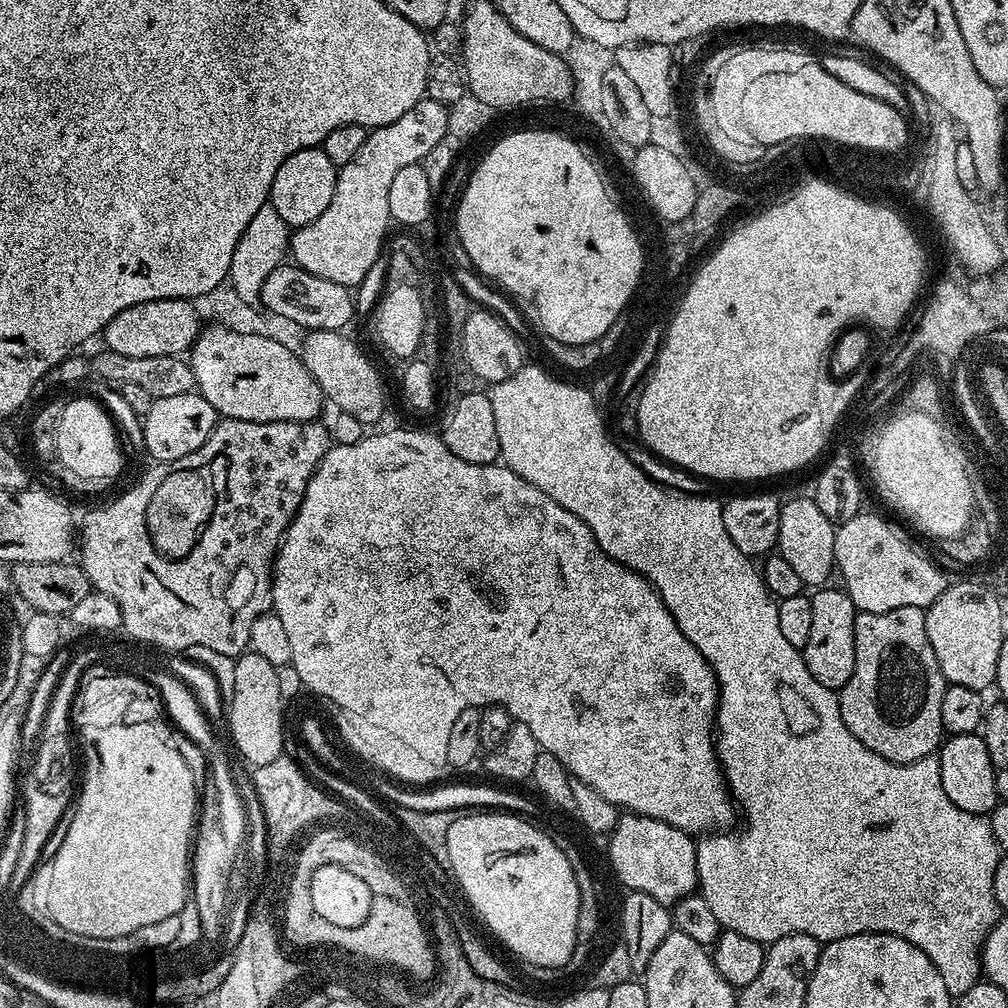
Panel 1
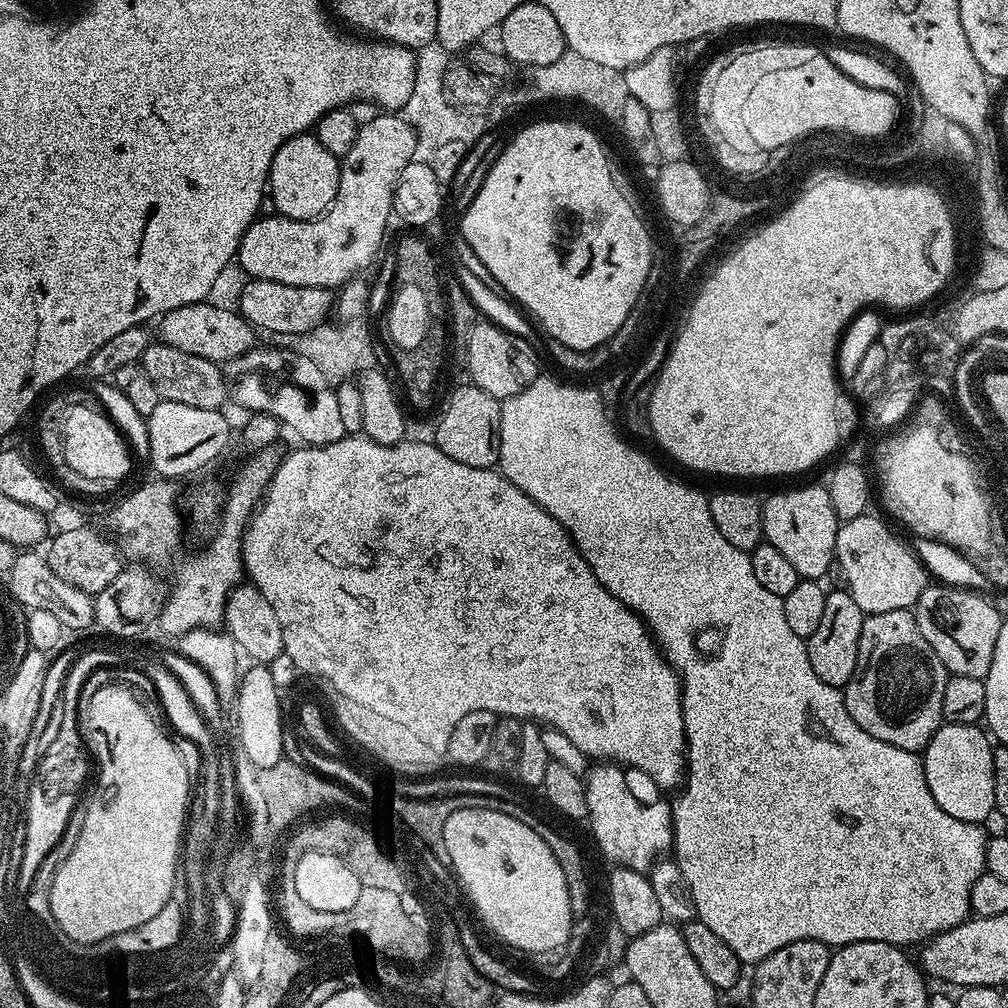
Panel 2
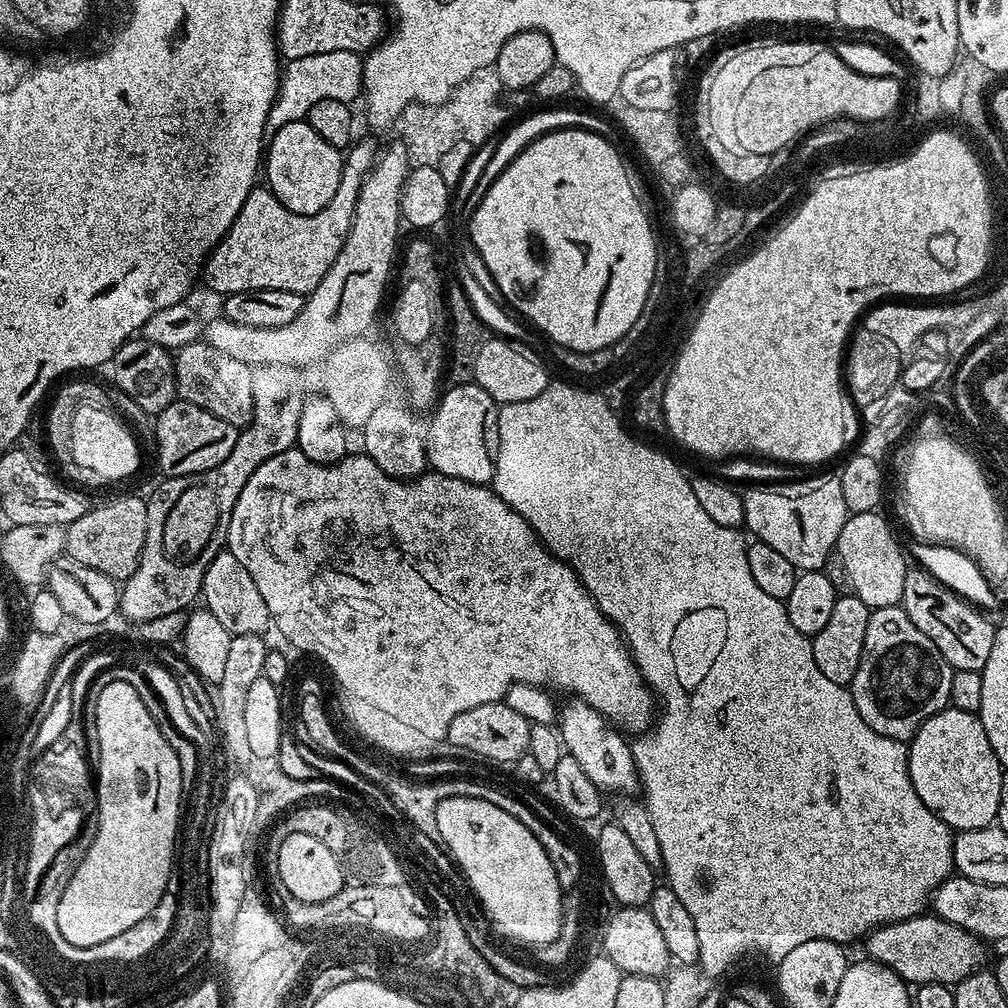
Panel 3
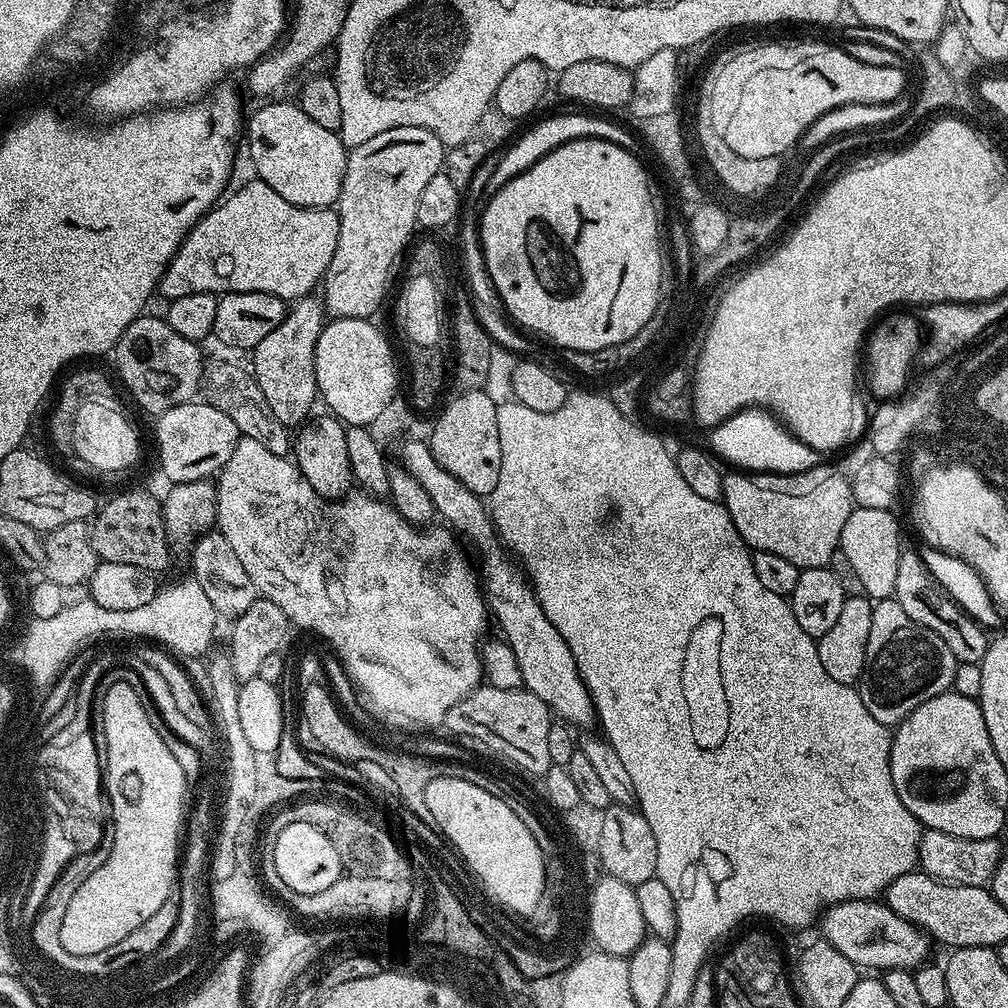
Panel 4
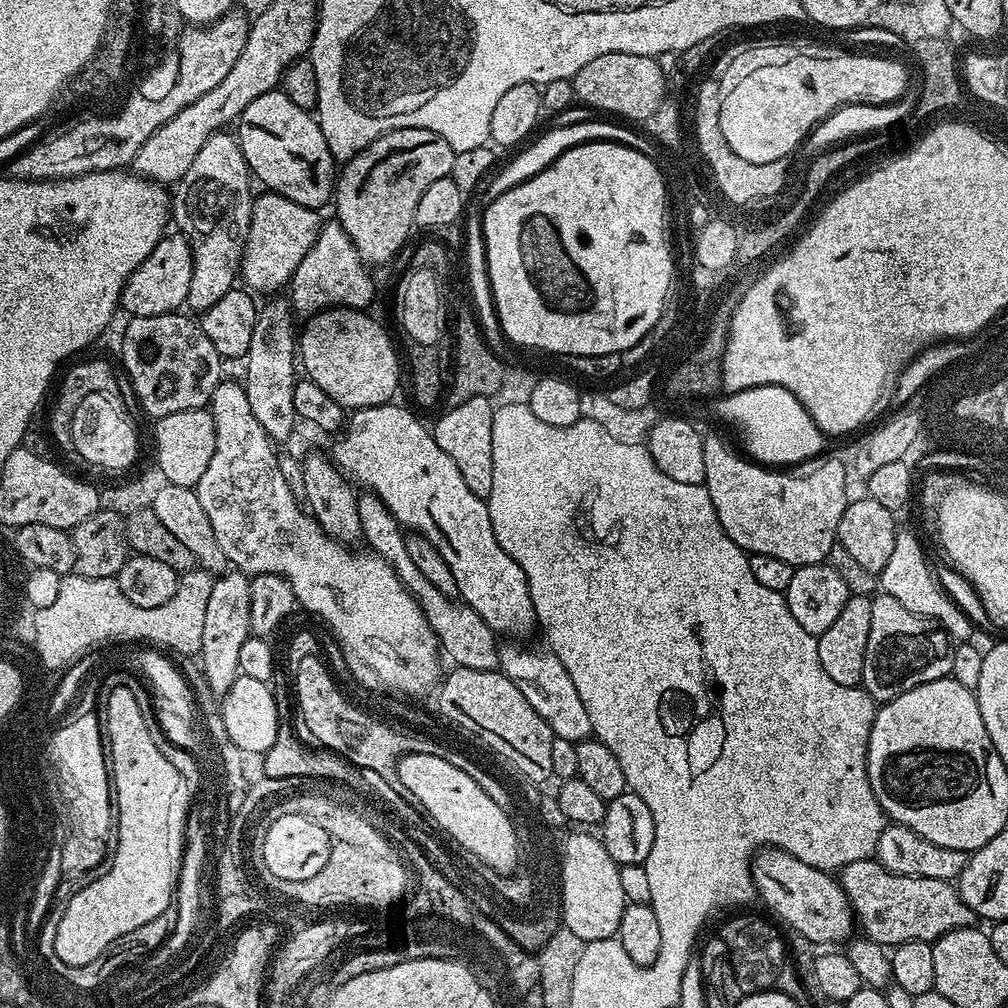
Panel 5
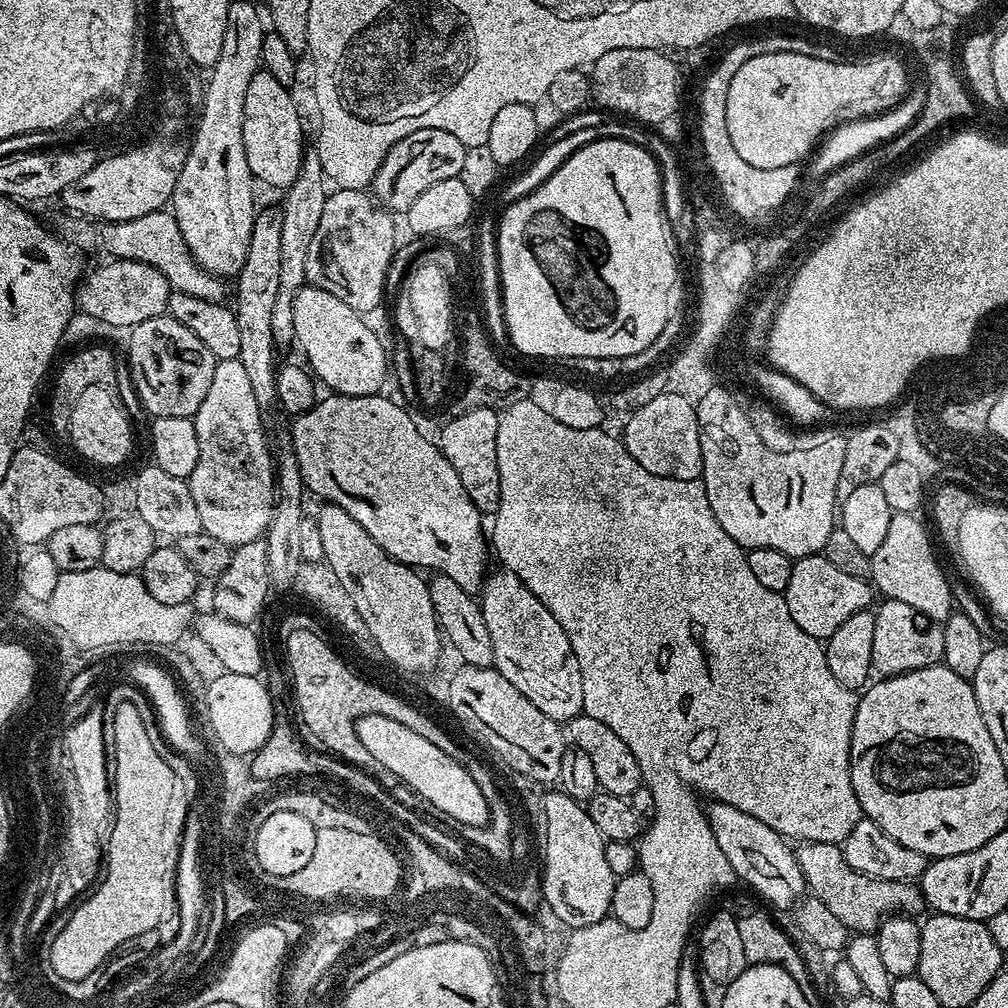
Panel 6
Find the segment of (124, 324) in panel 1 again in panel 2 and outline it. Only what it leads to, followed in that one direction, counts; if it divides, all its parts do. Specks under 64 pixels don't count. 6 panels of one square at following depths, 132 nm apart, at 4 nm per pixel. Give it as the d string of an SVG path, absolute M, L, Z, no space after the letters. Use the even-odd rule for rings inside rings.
M207 302L178 306L178 310L170 310L165 316L159 317L159 324L159 343L177 347L178 350L194 354L198 358L209 359L219 366L227 365L228 361L246 354L258 344L257 333L239 311L219 309Z

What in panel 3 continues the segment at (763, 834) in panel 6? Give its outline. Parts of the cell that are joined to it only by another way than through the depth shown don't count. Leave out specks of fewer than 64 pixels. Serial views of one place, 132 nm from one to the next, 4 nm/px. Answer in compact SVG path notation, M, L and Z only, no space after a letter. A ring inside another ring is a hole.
M921 914L893 924L883 924L868 933L866 943L867 955L871 959L885 964L912 986L930 982L956 985L962 978L966 978L983 965L980 963L984 960L986 948L985 941L979 936L948 924L935 914Z

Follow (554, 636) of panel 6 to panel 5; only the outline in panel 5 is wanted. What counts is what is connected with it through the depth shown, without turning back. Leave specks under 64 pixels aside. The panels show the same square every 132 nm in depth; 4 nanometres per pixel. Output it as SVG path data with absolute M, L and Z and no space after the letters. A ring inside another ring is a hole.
M508 642L500 650L499 671L503 672L518 690L538 710L538 714L548 723L553 737L558 740L579 742L592 736L590 714L586 714L586 706L582 706L582 698L578 698L578 689L574 686L574 678L566 672L566 666L551 650L539 652L536 648L523 648L523 643Z

